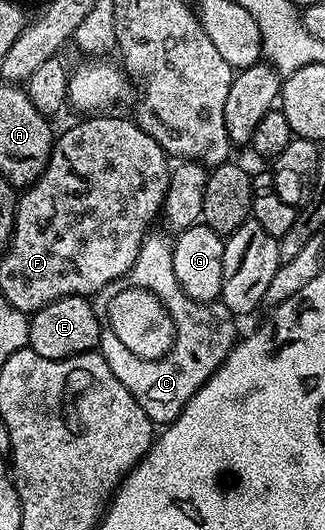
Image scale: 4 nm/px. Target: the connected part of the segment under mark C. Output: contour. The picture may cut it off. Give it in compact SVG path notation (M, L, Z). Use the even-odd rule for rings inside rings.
M145 234L144 243L140 245L140 251L129 269L132 276L124 274L116 281L120 288L126 288L126 292L144 292L144 300L160 303L162 312L168 317L168 324L172 324L170 337L163 343L165 346L161 348L160 354L143 358L139 349L122 346L118 330L106 330L106 311L110 309L110 303L114 304L116 294L108 294L107 289L102 289L94 295L96 319L100 325L99 353L104 355L114 376L126 384L126 392L138 400L138 408L146 412L153 424L167 424L178 417L190 396L194 396L194 392L224 363L238 341L237 319L223 302L199 302L182 292L172 267L174 244L167 238L169 235L164 234Z

